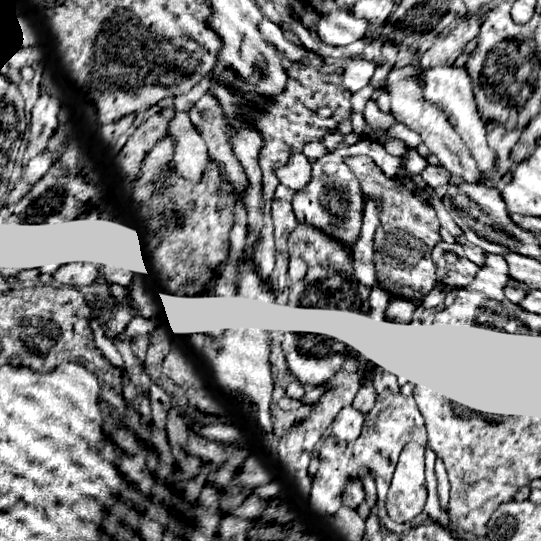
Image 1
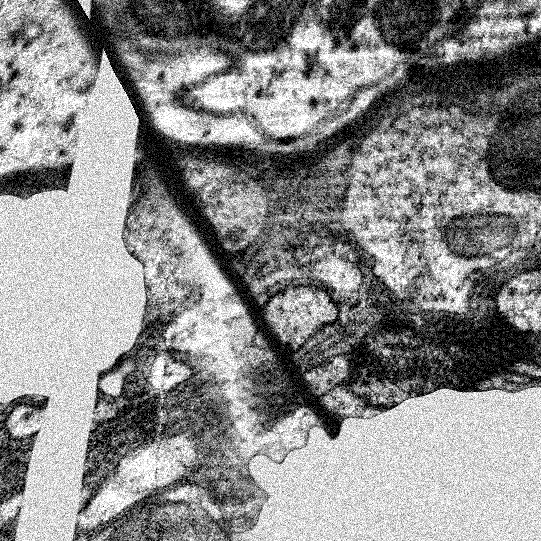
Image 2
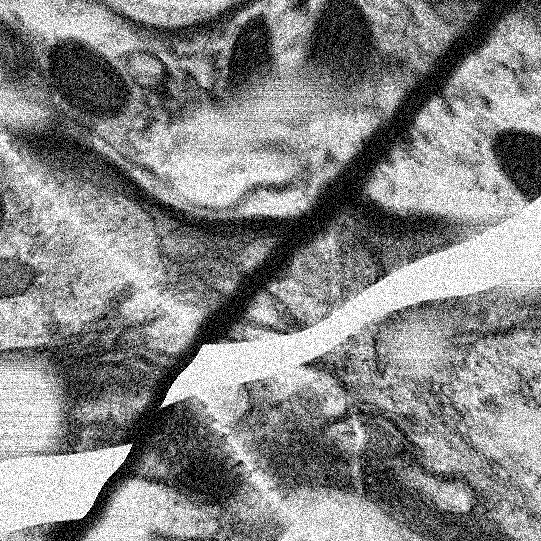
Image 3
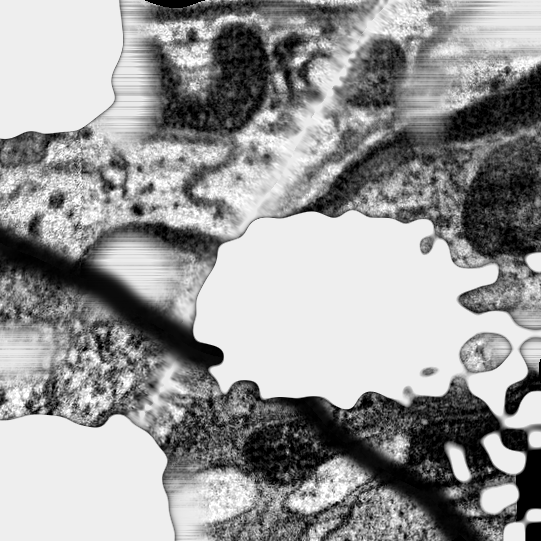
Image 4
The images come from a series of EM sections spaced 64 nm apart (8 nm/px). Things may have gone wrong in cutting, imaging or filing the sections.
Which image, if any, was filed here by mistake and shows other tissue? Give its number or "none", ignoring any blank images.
1

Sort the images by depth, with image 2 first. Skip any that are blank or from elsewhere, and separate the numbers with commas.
2, 3, 4

